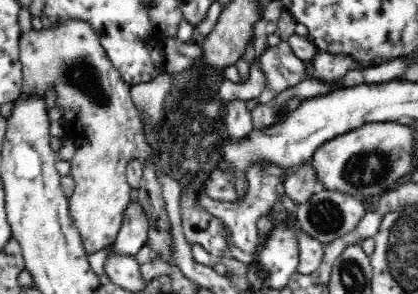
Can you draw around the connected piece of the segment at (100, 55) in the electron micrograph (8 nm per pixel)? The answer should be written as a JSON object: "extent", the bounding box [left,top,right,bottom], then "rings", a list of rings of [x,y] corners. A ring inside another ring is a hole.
{"extent":[19,19,153,254],"rings":[[[69,19],[66,24],[58,26],[53,29],[43,29],[42,32],[35,32],[32,29],[27,31],[27,33],[22,33],[20,35],[19,48],[19,61],[22,65],[23,72],[23,86],[21,95],[33,95],[33,92],[37,92],[38,95],[42,95],[45,99],[45,89],[49,83],[53,83],[56,87],[58,94],[57,106],[63,109],[64,113],[64,137],[69,139],[73,145],[75,145],[76,150],[72,159],[70,159],[71,171],[70,177],[73,177],[74,181],[74,191],[71,197],[68,197],[69,202],[69,215],[72,224],[77,228],[79,232],[79,237],[82,241],[82,246],[88,254],[95,253],[95,251],[103,248],[110,248],[113,242],[116,240],[116,235],[123,225],[123,215],[125,215],[127,209],[129,209],[129,192],[131,188],[129,187],[128,181],[126,180],[126,167],[129,161],[136,159],[142,166],[145,163],[151,163],[153,161],[153,149],[147,144],[147,136],[145,136],[144,123],[141,121],[139,114],[135,108],[133,101],[131,100],[130,84],[123,79],[119,71],[111,65],[111,62],[107,59],[107,54],[103,51],[102,45],[99,43],[98,37],[93,33],[90,25],[84,21],[79,21],[78,19]]]}

